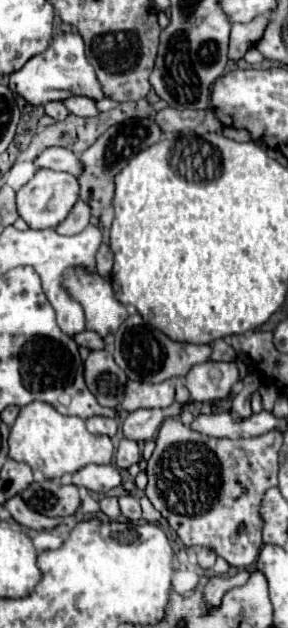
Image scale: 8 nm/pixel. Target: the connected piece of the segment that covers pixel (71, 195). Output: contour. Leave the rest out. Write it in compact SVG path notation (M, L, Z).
M41 168L17 192L17 212L31 228L55 228L71 212L77 198L79 198L79 182L75 176L67 172L55 172L55 170Z

